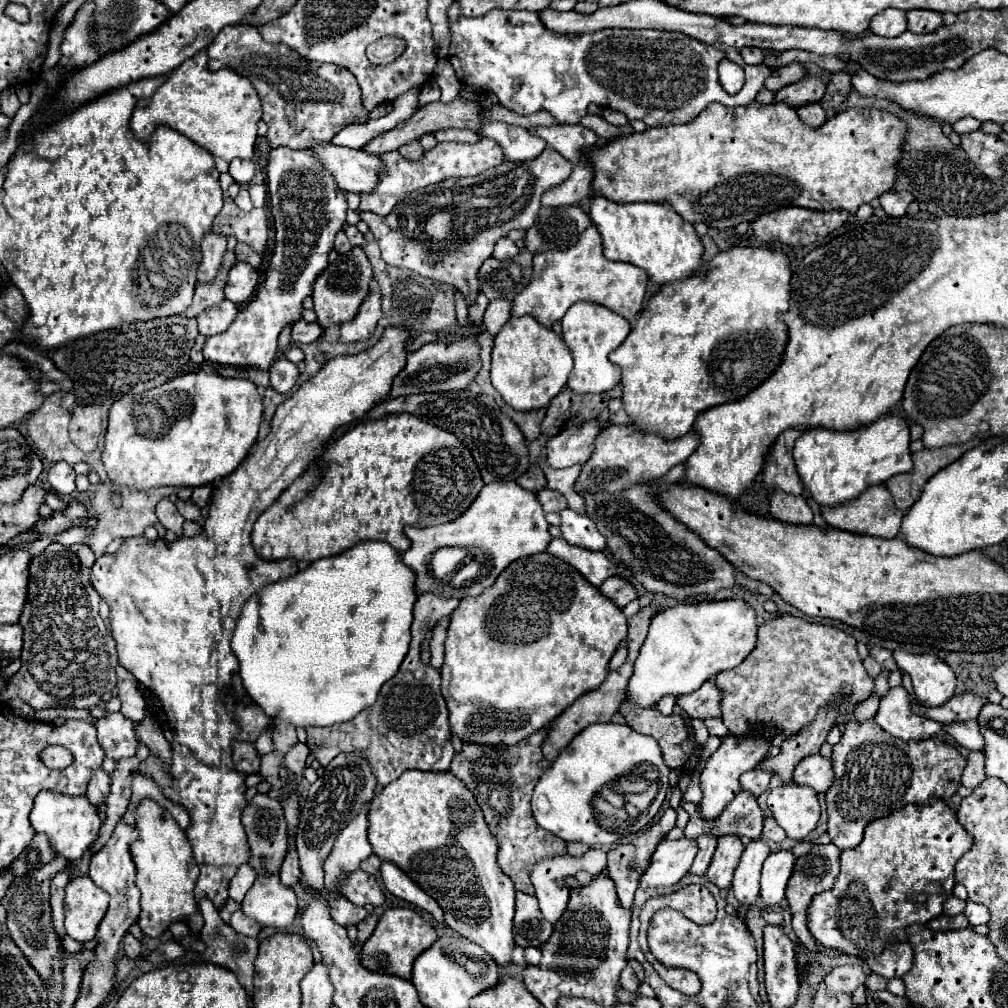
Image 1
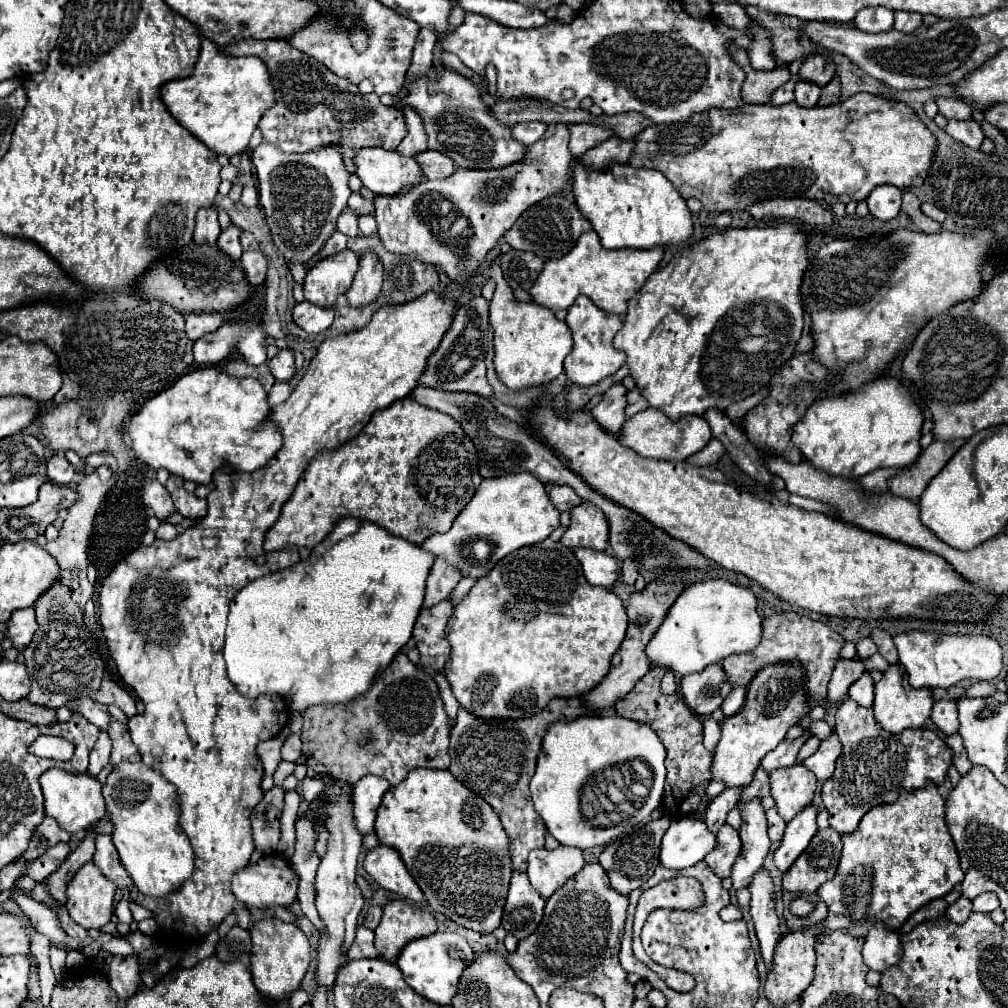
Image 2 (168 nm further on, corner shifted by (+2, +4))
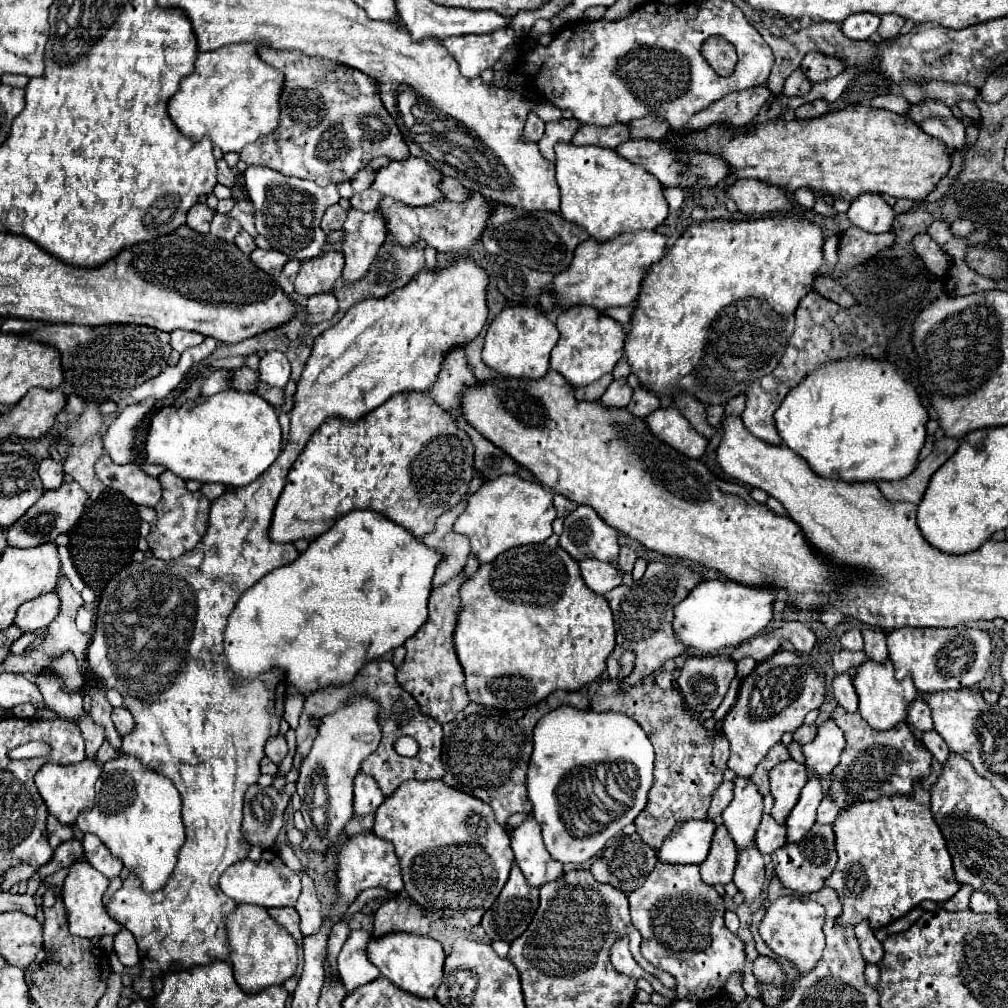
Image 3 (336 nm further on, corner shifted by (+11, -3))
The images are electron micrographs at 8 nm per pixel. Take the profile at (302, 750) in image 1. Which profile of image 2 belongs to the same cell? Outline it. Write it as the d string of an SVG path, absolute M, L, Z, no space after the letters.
M290 734L290 736L284 740L284 746L282 746L282 760L296 762L300 756L302 756L300 736L298 736L298 734Z

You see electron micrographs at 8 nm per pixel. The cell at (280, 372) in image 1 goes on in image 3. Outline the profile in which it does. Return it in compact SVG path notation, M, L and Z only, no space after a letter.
M269 351L265 357L261 357L259 379L265 381L267 385L285 387L285 383L289 381L289 375L291 375L291 367L287 357L281 351Z

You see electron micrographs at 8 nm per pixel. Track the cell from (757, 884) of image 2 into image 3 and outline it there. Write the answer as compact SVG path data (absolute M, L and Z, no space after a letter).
M749 847L745 855L739 855L733 883L743 893L745 903L753 903L761 895L761 889L765 885L765 867L757 847Z

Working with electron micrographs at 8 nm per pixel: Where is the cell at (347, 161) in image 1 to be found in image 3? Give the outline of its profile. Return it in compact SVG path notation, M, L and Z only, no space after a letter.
M407 157L377 169L371 191L377 191L383 197L393 197L405 205L419 207L443 197L437 189L437 179L441 179L441 173L433 165L417 157Z

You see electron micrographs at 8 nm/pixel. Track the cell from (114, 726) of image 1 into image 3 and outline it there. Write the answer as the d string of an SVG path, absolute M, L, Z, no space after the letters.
M43 673L43 675L35 675L33 683L39 687L47 707L55 711L61 719L79 723L87 715L87 711L83 709L83 697L79 693L65 689L57 677Z

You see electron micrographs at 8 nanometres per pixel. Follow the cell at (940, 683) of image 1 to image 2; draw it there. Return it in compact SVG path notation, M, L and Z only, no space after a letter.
M904 632L894 636L900 664L908 672L908 682L914 688L950 688L965 678L992 680L1002 670L1002 648L988 636L946 636L936 632Z

